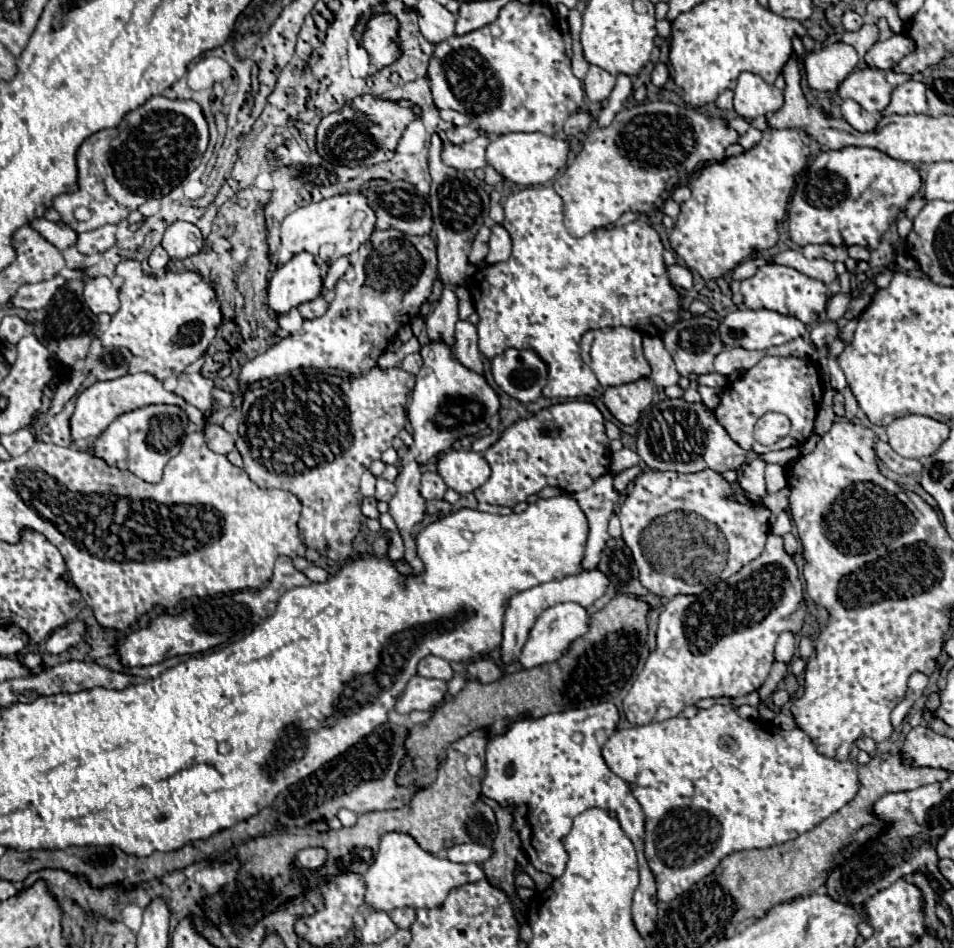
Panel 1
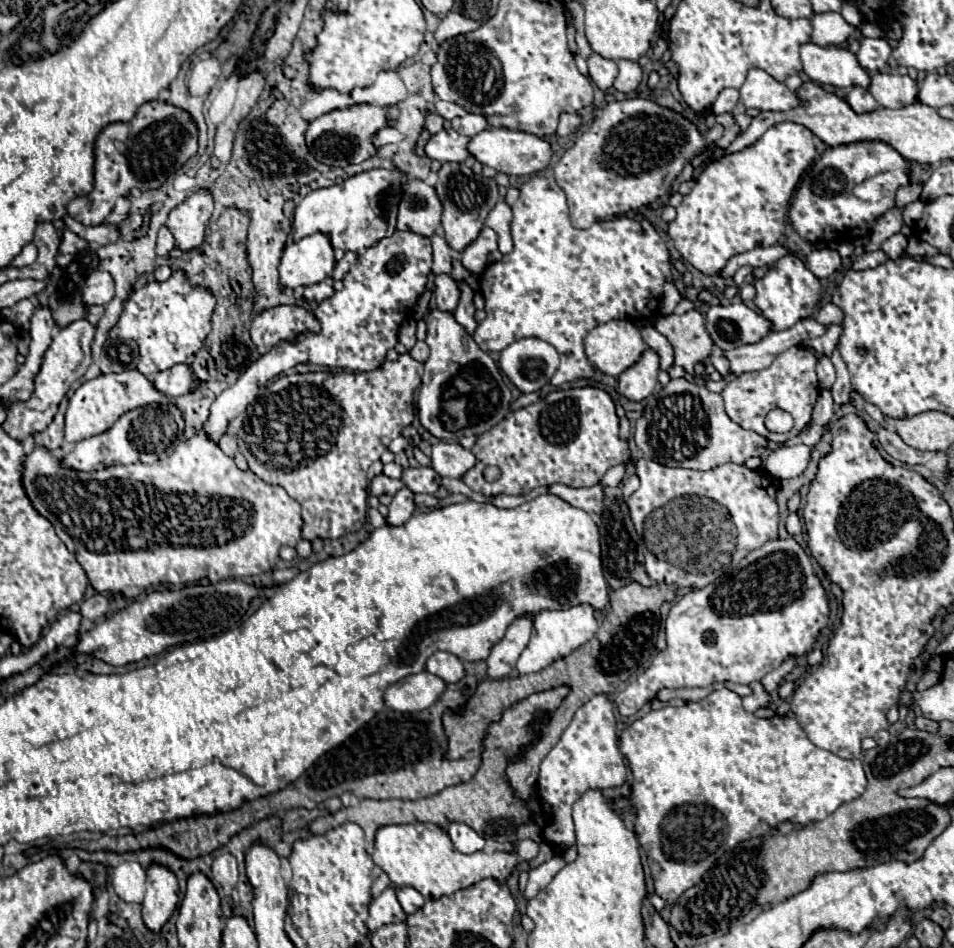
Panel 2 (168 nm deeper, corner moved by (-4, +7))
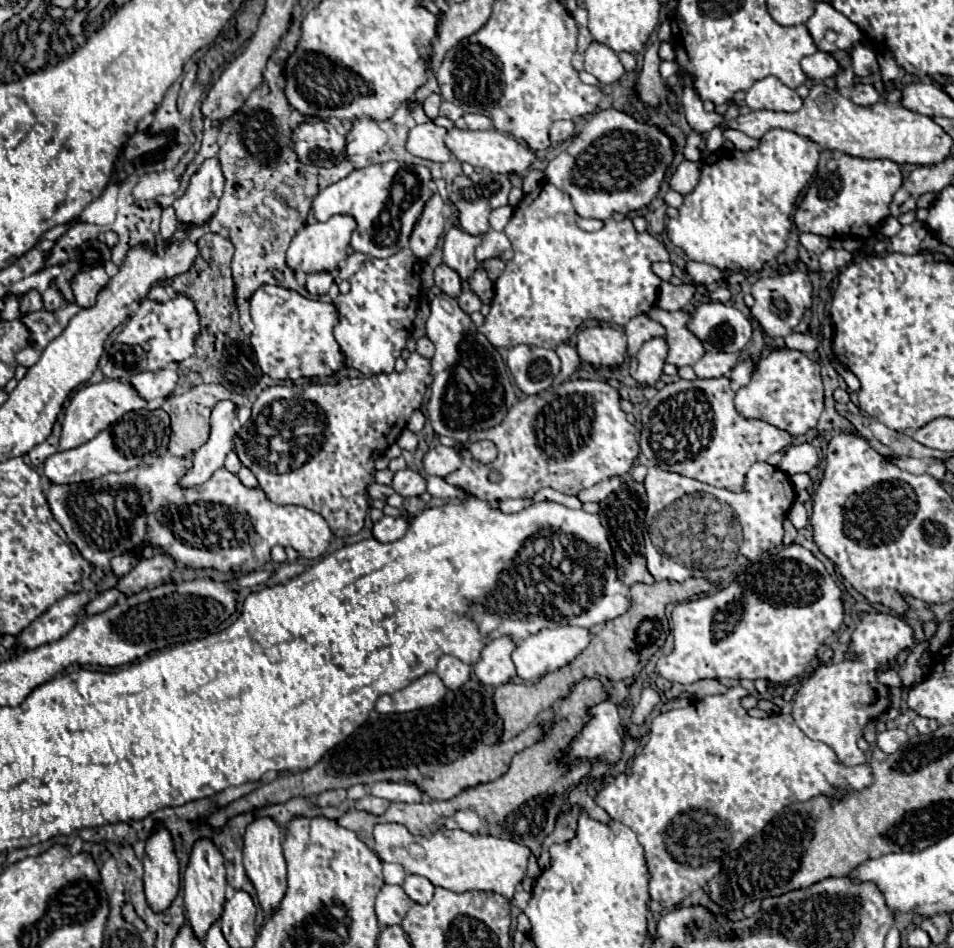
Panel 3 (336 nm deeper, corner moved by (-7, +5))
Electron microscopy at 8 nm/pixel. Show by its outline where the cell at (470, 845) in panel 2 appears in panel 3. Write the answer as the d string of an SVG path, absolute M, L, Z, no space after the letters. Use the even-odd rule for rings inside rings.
M460 810L452 818L446 820L446 828L450 828L450 830L460 828L466 832L480 832L480 826L482 826L480 816L474 810Z

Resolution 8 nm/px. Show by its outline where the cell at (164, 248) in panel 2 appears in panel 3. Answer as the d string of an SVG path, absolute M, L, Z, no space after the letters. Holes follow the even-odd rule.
M166 206L162 210L162 222L160 222L160 236L162 236L162 240L168 240L174 234L176 228L178 228L178 220L176 220L174 208Z

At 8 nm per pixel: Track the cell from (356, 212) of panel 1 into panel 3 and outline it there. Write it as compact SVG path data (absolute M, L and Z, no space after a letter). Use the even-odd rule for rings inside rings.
M406 162L370 164L354 170L346 178L322 190L312 204L316 220L324 222L334 214L350 214L356 218L358 228L352 234L352 248L374 258L388 258L402 248L408 248L408 238L426 206L426 200L434 194L430 188L432 174L426 166L412 166Z

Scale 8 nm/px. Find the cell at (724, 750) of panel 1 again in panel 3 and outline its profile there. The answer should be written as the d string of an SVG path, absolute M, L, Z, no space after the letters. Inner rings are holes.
M730 688L726 694L720 696L706 696L704 700L696 700L692 702L688 708L678 708L678 710L670 710L670 712L662 712L658 714L652 724L650 724L650 740L648 744L642 748L642 752L634 758L630 774L618 774L616 778L612 778L610 784L606 784L604 788L598 790L598 794L594 796L594 802L600 804L600 808L604 808L610 818L626 824L628 828L632 828L640 840L640 844L646 850L646 862L650 868L650 898L660 902L664 908L674 908L678 904L682 904L682 900L686 896L690 896L692 892L696 892L698 888L704 888L718 872L722 866L722 858L728 852L738 850L748 838L752 838L754 834L762 832L764 826L788 804L794 802L806 802L818 794L826 794L826 796L836 796L840 798L840 788L846 786L850 790L862 790L866 786L872 784L872 772L866 764L858 764L858 766L842 766L834 754L834 750L830 746L826 746L824 742L818 740L810 740L792 720L792 714L772 714L768 718L750 718L746 714L746 710L740 706L740 698L746 696L748 692L744 688Z

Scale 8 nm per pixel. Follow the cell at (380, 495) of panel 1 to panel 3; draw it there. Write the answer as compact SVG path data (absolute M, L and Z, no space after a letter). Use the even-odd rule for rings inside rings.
M372 482L372 484L368 486L368 496L370 496L372 500L386 500L386 498L392 496L392 494L394 494L394 490L392 490L390 486L376 484L376 482Z

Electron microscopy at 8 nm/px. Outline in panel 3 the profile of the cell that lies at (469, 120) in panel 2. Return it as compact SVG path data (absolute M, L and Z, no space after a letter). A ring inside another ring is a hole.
M464 114L454 124L460 128L466 128L466 130L490 130L492 128L492 120L482 116L482 114Z

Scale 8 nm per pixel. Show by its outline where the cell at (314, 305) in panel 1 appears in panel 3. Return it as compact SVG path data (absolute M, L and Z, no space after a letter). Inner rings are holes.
M330 272L310 274L308 280L306 280L306 290L308 290L314 298L318 298L318 296L322 296L322 294L326 294L326 292L330 290L332 282L334 282L334 278L332 278Z

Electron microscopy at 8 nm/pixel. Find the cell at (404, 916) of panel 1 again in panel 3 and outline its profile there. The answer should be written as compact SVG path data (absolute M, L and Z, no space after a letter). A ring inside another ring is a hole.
M408 874L406 876L406 882L402 884L402 888L406 890L406 894L418 902L418 904L426 904L432 900L434 896L434 886L432 882L428 882L428 878L424 876L414 876L414 874Z

